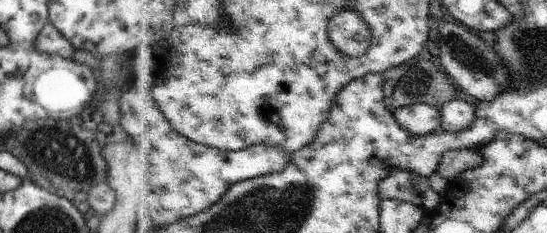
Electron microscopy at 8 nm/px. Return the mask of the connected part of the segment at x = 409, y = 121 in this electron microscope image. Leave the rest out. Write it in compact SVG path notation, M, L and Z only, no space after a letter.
M430 104L406 106L394 110L397 120L412 135L429 136L443 130L441 109Z

